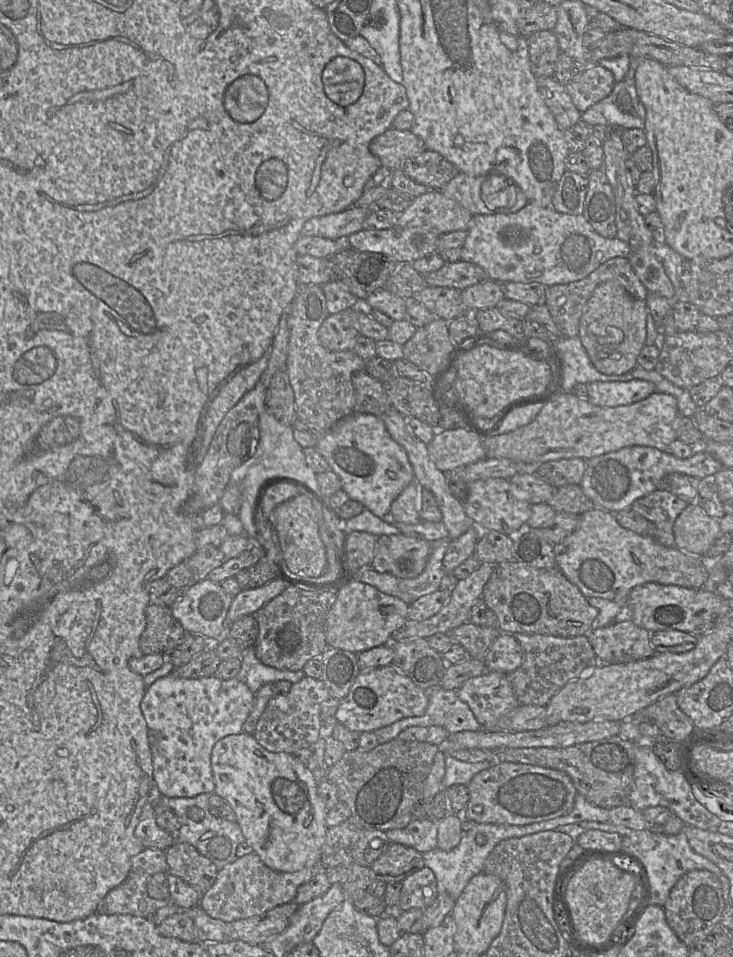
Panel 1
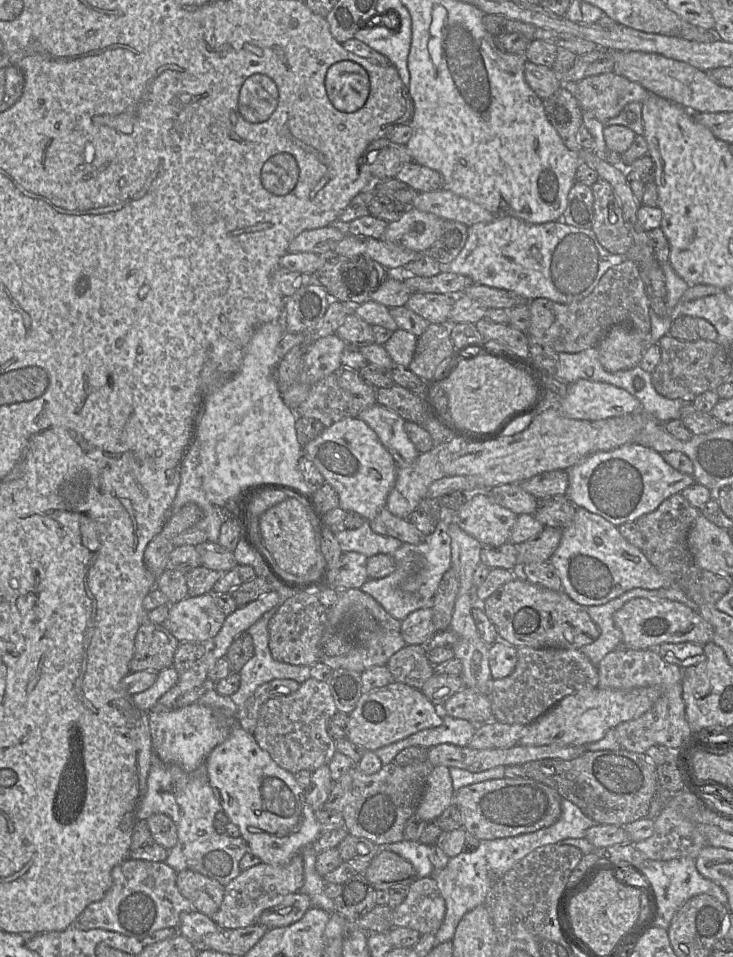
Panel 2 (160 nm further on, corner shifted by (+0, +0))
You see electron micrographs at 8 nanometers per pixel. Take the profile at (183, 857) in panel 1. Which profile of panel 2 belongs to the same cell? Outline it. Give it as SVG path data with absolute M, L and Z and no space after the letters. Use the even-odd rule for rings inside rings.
M183 870L176 875L180 893L188 899L194 910L208 917L218 911L224 898L225 888L218 881L192 870Z

